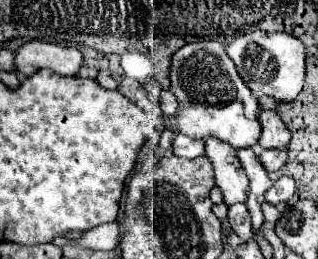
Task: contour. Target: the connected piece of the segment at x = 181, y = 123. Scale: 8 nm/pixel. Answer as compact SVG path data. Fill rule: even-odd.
M198 40L178 48L170 62L170 92L178 98L178 116L166 118L176 134L192 138L218 138L234 148L258 144L258 100L242 82L234 62L228 58L224 46L214 40Z

